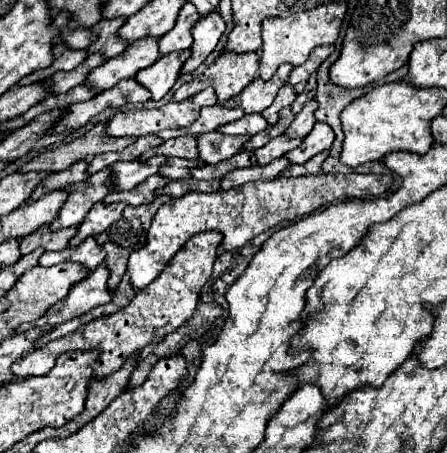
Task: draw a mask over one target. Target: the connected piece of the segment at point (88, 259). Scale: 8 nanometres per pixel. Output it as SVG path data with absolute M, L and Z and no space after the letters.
M87 237L79 247L71 249L63 249L63 251L53 251L53 253L43 253L41 259L39 259L39 265L41 267L51 267L51 265L57 265L57 263L65 263L65 261L75 261L75 263L81 263L85 265L87 271L95 271L105 259L105 253L103 249L99 249L97 241L91 237Z

